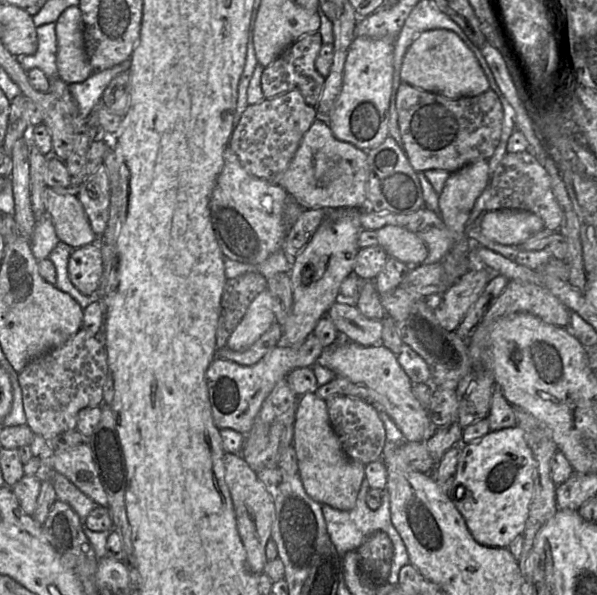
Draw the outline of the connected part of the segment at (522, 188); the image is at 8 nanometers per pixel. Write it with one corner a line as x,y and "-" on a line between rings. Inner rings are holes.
528,150
506,153
496,167
490,184
490,198
484,211
518,209
530,211
540,216
544,228
558,231
562,221
562,211
551,190
551,179
541,162

